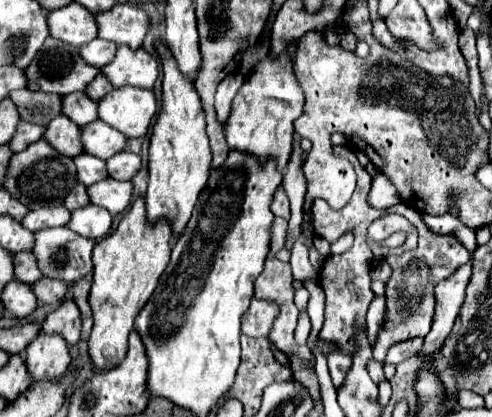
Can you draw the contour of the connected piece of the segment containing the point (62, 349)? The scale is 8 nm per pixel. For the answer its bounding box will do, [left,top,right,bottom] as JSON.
[25,331,71,381]

